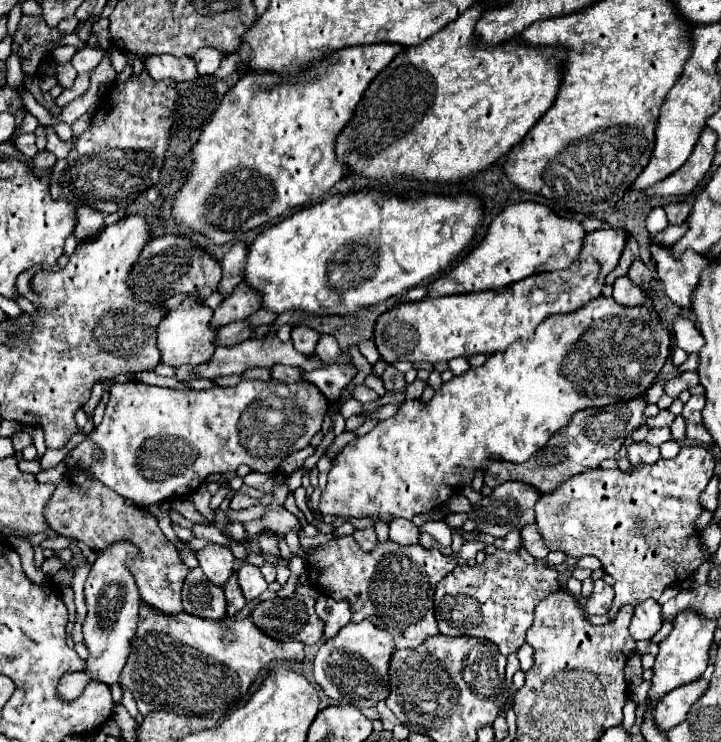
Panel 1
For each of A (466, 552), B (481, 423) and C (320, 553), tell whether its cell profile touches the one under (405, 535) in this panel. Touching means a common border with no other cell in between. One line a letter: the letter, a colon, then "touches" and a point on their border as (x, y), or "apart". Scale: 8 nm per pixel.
A: apart
B: touches (402, 517)
C: touches (403, 545)

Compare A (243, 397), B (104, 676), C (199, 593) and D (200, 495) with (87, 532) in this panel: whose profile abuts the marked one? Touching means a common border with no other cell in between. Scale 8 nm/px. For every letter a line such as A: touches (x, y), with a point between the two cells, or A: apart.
A: touches (98, 481)
B: touches (126, 562)
C: touches (181, 590)
D: apart

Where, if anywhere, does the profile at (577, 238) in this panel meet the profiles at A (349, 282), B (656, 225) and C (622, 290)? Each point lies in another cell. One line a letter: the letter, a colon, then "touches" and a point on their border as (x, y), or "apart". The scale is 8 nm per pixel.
A: touches (437, 276)
B: apart
C: apart

